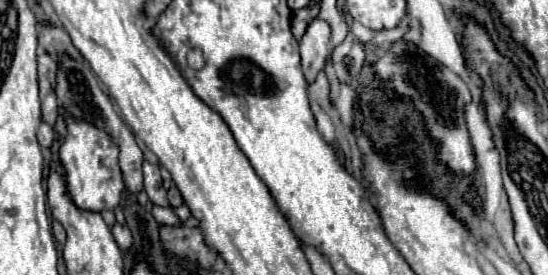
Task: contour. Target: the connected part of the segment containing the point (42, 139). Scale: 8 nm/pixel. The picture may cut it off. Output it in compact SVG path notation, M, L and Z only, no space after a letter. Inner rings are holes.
M42 121L40 127L38 127L38 143L40 143L42 147L50 147L52 141L54 141L54 131L52 131L52 127Z

